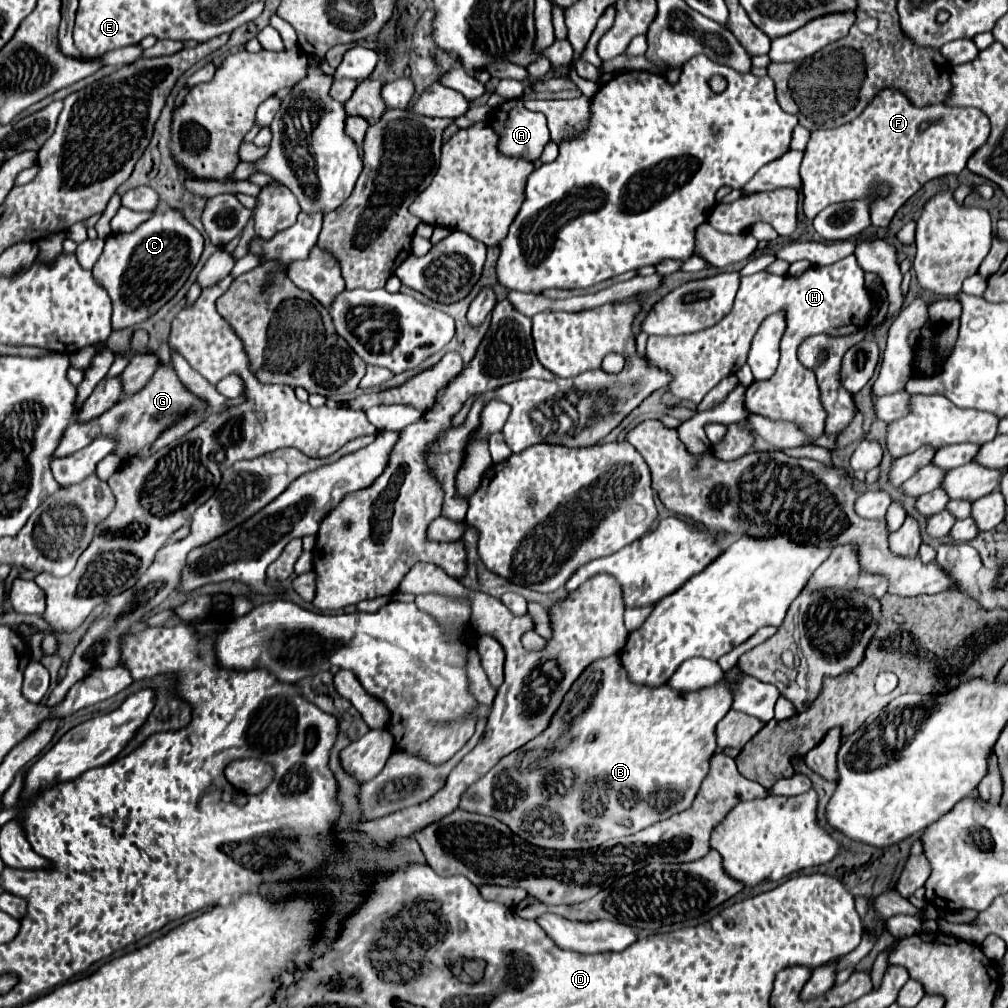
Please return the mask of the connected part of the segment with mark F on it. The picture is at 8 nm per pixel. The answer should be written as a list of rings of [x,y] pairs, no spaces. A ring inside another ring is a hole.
[[[881,90],[873,102],[863,110],[857,120],[833,128],[833,130],[815,130],[811,132],[811,140],[805,148],[805,158],[801,162],[801,180],[803,180],[803,212],[807,218],[815,218],[823,208],[837,202],[849,200],[867,200],[871,190],[879,186],[889,186],[887,196],[873,198],[869,202],[871,222],[873,226],[887,226],[895,212],[929,180],[959,174],[973,150],[978,150],[989,136],[989,120],[977,108],[945,108],[943,104],[915,108],[911,102],[897,90]],[[927,122],[929,128],[919,132],[919,124]]]

